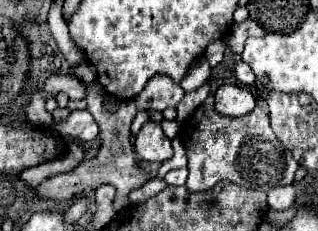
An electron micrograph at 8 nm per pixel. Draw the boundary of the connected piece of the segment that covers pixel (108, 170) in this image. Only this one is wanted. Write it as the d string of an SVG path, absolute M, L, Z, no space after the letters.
M84 83L84 89L86 89L86 103L88 103L88 111L94 115L96 123L100 125L100 139L102 139L102 147L98 149L96 157L80 163L76 169L68 171L68 173L62 173L62 175L54 175L50 177L48 181L44 181L34 193L38 197L44 197L44 199L56 199L56 201L66 201L68 197L72 195L80 195L80 193L89 193L95 191L96 187L100 183L110 183L114 185L116 189L116 197L114 197L114 209L120 213L124 211L128 205L130 205L130 191L142 187L146 183L146 175L138 169L136 161L134 161L134 149L132 149L132 143L130 143L130 123L136 115L136 101L130 99L126 103L122 103L120 107L120 117L114 117L112 113L108 113L104 107L102 107L102 97L100 97L100 85L94 85L94 83Z

